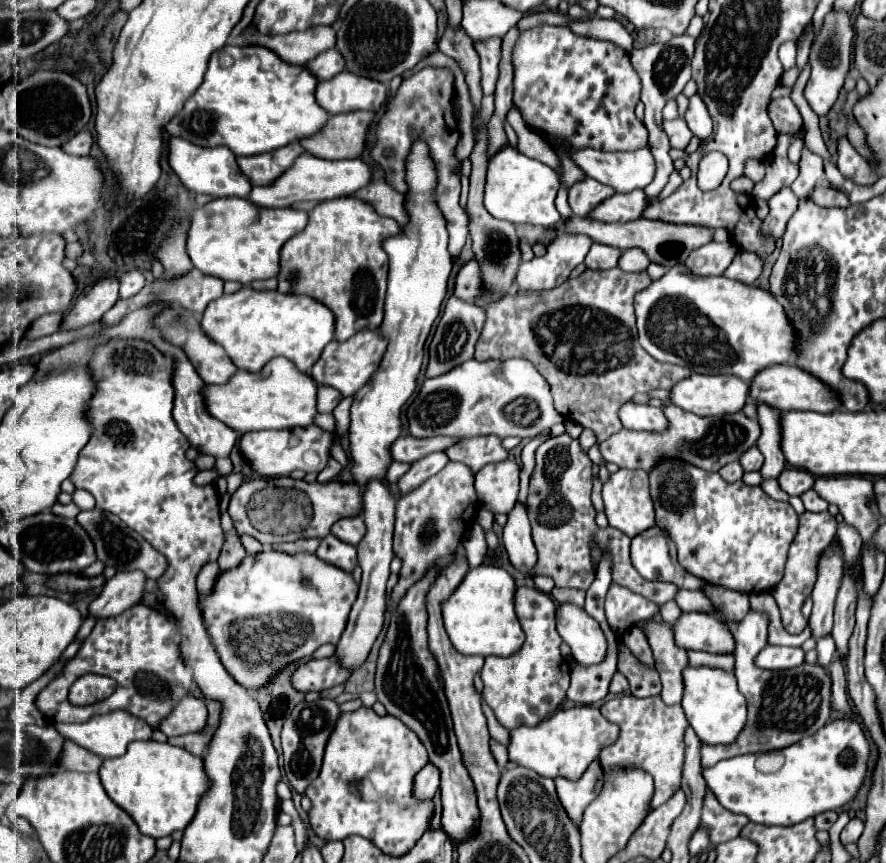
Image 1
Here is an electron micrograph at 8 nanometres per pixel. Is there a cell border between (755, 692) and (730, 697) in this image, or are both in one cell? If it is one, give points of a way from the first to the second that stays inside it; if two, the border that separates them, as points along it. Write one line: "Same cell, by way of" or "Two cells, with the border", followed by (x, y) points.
Two cells, with the border (703, 744), (729, 745), (735, 743), (737, 736), (740, 735), (747, 723), (747, 701), (745, 695), (739, 690), (735, 672)

